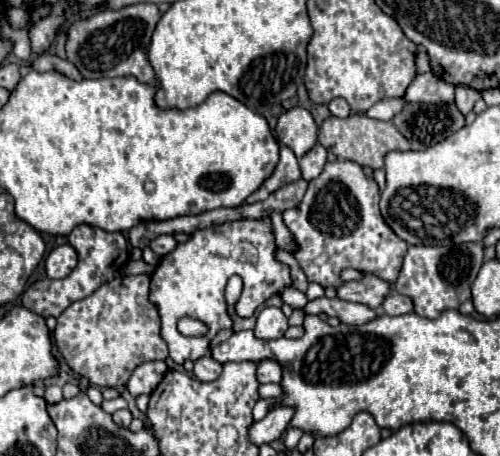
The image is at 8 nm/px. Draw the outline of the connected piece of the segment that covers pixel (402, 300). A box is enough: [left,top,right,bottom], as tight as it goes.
[382,292,414,316]

